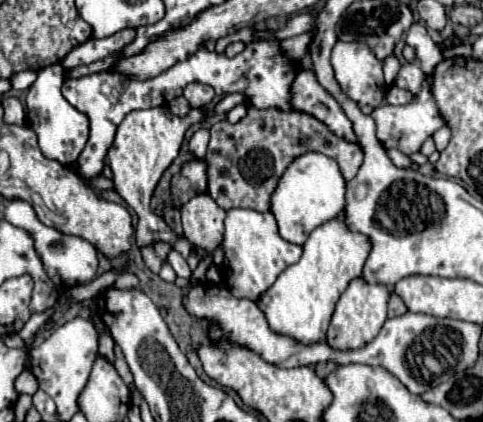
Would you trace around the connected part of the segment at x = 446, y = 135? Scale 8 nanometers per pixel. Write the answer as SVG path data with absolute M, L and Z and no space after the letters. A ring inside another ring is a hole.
M444 125L444 127L438 129L432 137L434 137L434 141L436 141L436 149L442 151L442 149L448 145L448 141L450 141L450 127Z

